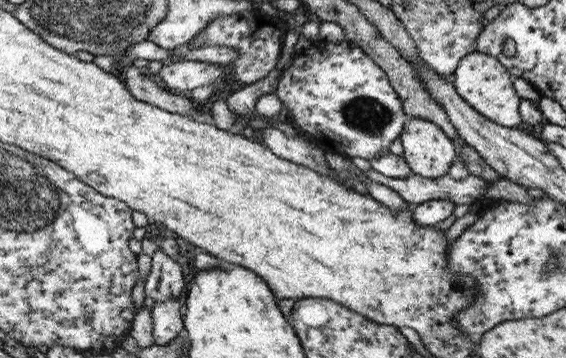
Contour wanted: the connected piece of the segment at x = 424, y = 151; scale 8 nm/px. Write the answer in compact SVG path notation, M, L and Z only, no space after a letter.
M408 118L400 136L403 158L413 175L439 178L447 175L457 155L452 140L437 124L423 118Z

